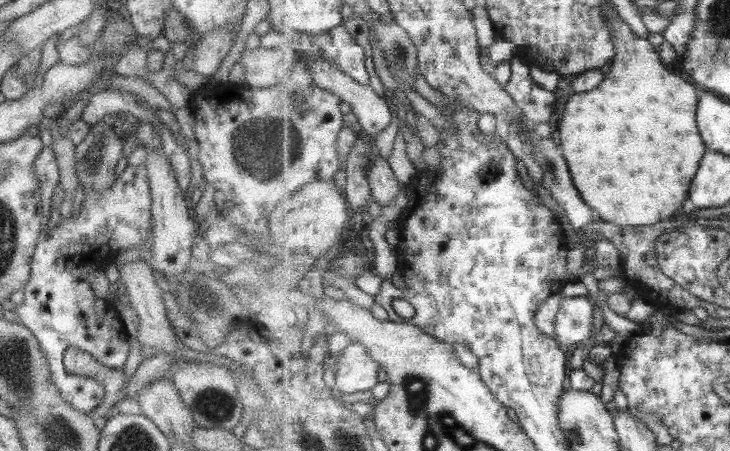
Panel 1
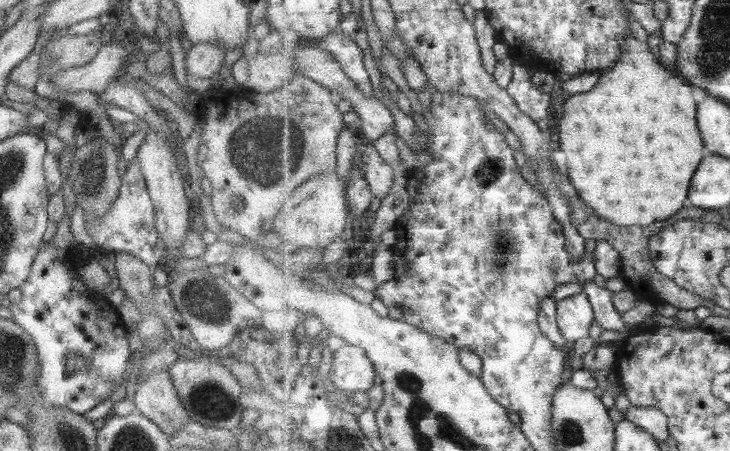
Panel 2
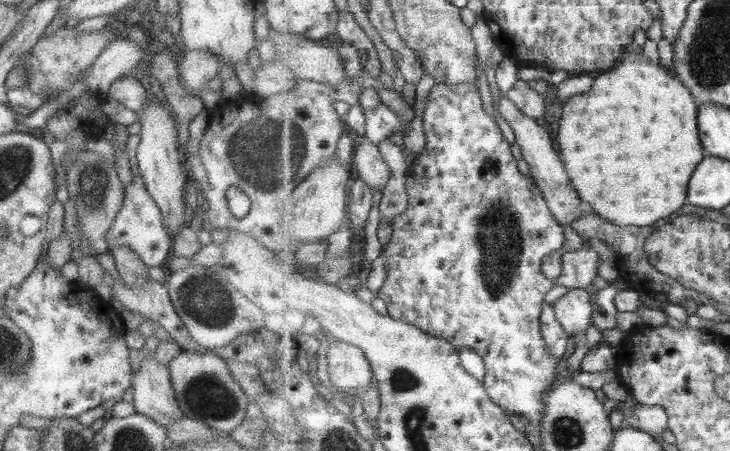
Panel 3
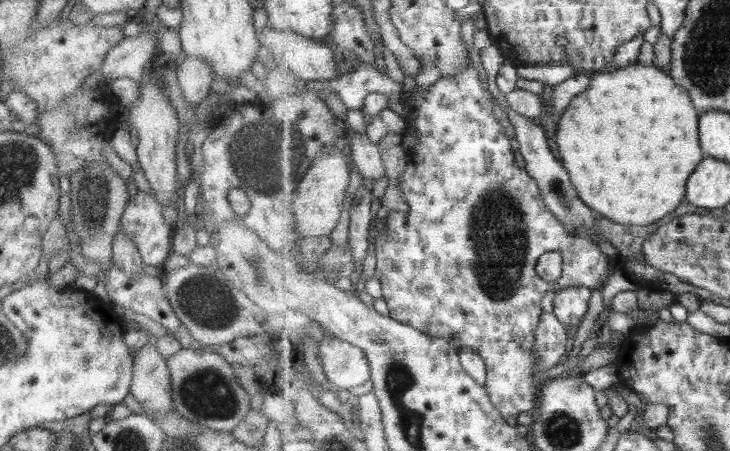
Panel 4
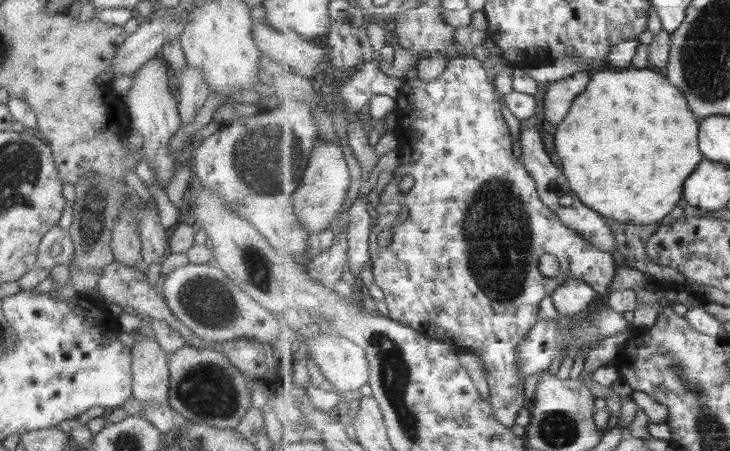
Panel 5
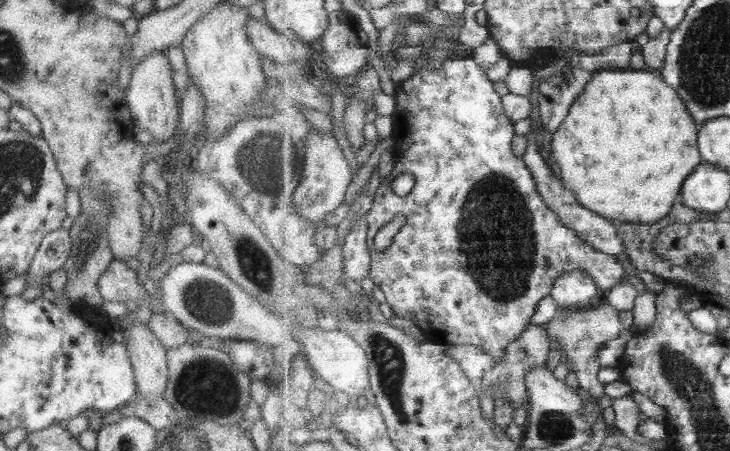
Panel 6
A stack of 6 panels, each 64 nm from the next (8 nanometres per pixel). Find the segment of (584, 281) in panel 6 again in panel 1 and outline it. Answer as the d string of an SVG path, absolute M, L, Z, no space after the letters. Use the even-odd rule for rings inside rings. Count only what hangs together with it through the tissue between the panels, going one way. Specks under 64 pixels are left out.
M587 295L563 297L555 326L561 349L570 353L592 337L593 304Z

